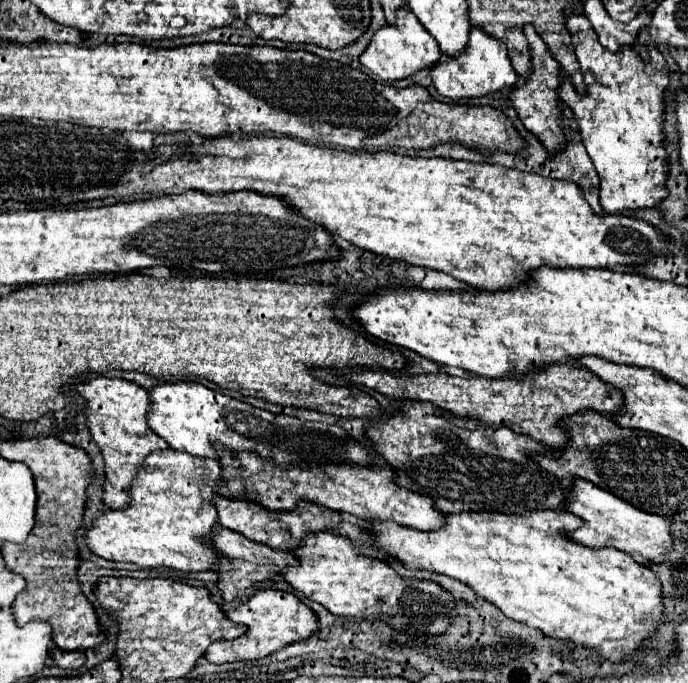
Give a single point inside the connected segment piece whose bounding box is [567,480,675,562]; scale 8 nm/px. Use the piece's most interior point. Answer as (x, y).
(610, 522)

